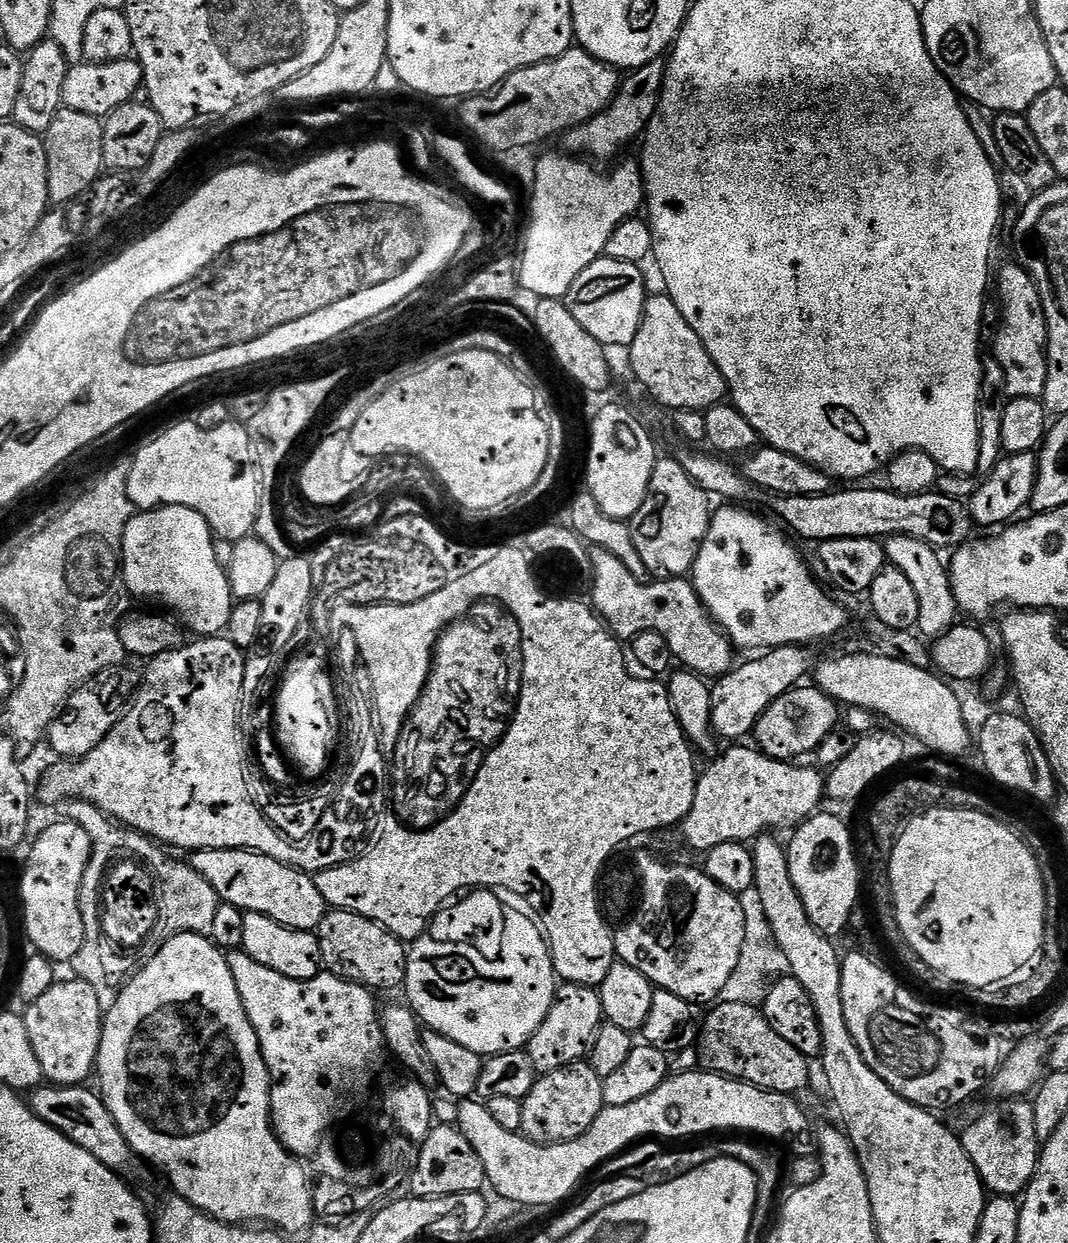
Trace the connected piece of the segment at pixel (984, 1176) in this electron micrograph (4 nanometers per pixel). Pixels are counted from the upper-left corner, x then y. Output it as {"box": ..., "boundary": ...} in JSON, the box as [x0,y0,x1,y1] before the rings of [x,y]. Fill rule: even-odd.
{"box":[962,1098,1042,1197],"boundary":[[[1004,1098],[992,1102],[988,1109],[962,1132],[966,1154],[974,1162],[980,1181],[989,1193],[1019,1197],[1027,1189],[1036,1172],[1036,1162],[1042,1147],[1034,1130],[1034,1110],[1024,1098]]]}

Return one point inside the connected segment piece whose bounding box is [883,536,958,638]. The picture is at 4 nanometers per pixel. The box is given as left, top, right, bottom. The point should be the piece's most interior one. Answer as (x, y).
(937, 611)

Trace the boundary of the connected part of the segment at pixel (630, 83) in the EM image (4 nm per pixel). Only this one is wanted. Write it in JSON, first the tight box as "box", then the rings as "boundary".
{"box":[563,59,664,158],"boundary":[[[663,59],[650,62],[646,66],[635,69],[631,73],[632,76],[623,81],[620,86],[620,91],[616,93],[616,97],[612,99],[612,105],[604,112],[599,112],[594,118],[587,120],[584,124],[579,124],[577,128],[573,128],[571,132],[563,137],[564,144],[569,153],[583,154],[588,158],[596,158],[592,156],[616,156],[631,140],[639,141],[642,133],[647,129],[649,122],[652,121],[652,116],[656,112],[656,104],[660,100],[660,91],[664,85],[664,65]]]}

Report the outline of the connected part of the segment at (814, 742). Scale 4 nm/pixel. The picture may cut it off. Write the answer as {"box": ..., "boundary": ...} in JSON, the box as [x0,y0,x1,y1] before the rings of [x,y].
{"box":[754,686,842,762],"boundary":[[[797,686],[782,694],[759,716],[754,725],[754,744],[765,756],[774,760],[796,762],[807,754],[815,753],[817,746],[838,727],[842,708],[818,687]]]}

